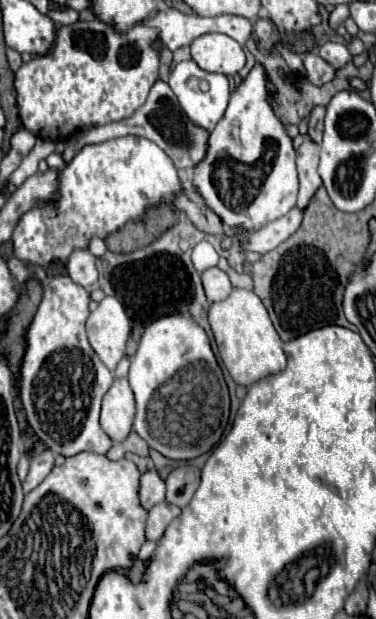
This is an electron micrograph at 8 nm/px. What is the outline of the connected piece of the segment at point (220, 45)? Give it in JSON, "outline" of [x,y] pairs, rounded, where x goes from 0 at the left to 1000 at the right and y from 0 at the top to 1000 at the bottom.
{"outline":[[[551,53],[508,69],[519,102],[561,118],[625,121],[652,108],[646,76],[593,53]]]}

